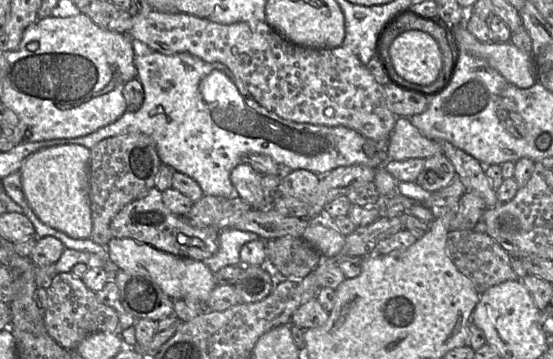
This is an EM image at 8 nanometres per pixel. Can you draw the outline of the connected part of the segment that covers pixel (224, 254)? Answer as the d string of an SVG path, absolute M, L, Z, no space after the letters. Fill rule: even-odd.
M234 228L223 229L219 234L218 251L203 262L213 273L228 265L238 265L242 246L258 238L259 236L253 232Z

